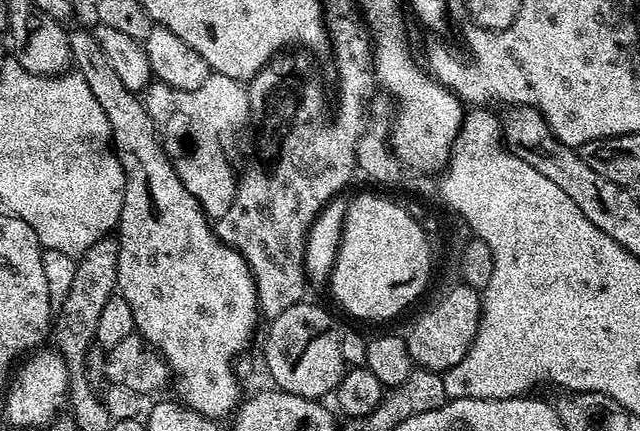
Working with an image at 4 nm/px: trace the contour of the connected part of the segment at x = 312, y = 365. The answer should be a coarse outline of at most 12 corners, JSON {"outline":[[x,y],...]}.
{"outline":[[304,299],[270,318],[274,388],[312,399],[345,372],[341,329]]}

